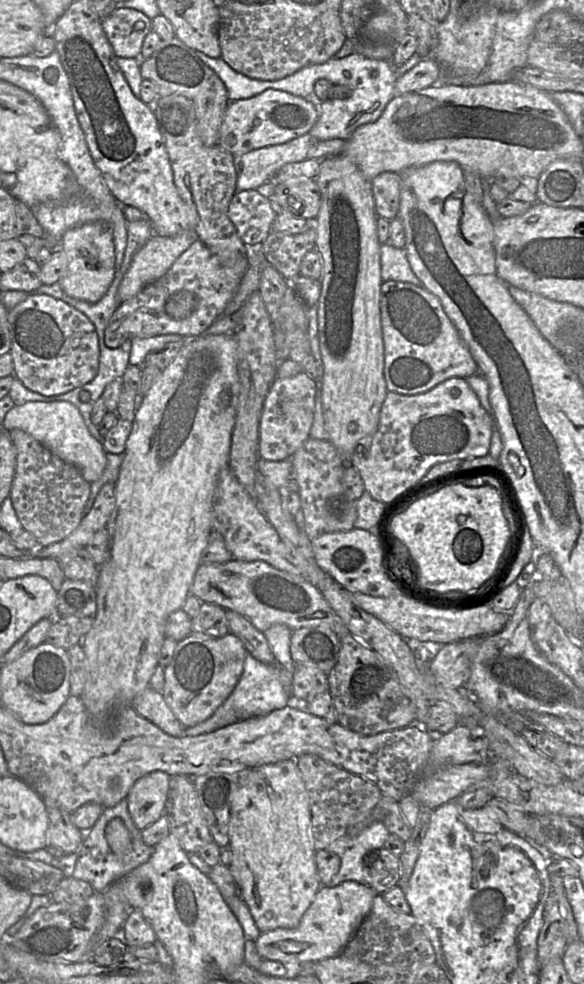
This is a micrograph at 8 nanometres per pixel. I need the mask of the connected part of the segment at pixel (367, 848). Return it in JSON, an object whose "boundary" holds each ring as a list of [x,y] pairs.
{"boundary":[[[373,821],[354,836],[343,836],[334,841],[328,850],[341,859],[338,873],[332,878],[328,887],[336,887],[346,881],[356,881],[371,885],[371,876],[365,865],[365,857],[384,848],[390,832],[380,821]]]}

